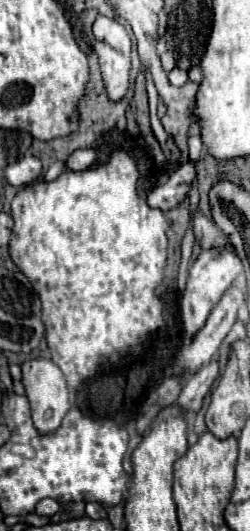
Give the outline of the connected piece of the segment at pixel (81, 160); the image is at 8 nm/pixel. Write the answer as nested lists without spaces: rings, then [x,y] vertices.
[[[76,150],[68,160],[66,160],[66,170],[88,170],[92,162],[96,160],[96,150]]]

